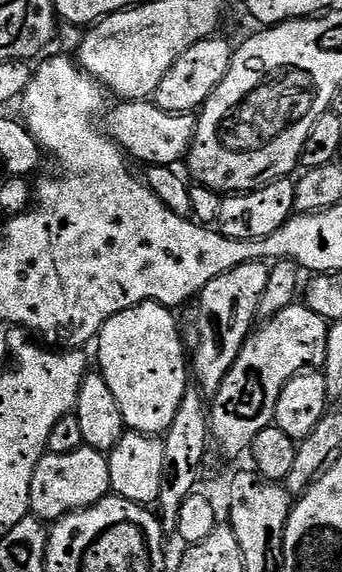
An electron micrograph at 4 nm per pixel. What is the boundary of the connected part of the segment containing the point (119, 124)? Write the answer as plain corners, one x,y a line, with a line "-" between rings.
150,99
128,100
119,102
106,113
105,131
132,161
140,160
143,166
160,164
161,166
175,166
186,157
191,148
191,143
195,137
196,117
186,112
166,112
157,107

